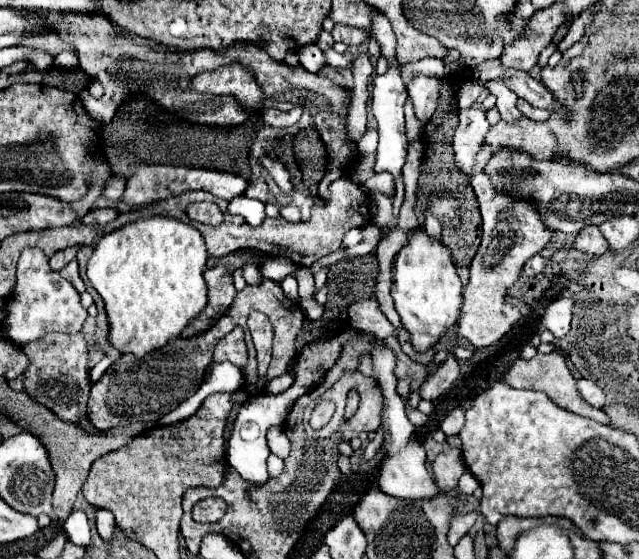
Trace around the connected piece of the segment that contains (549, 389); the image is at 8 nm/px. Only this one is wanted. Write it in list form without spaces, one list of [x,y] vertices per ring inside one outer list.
[[[551,353],[551,355],[537,355],[529,361],[523,361],[519,359],[507,373],[505,373],[505,381],[515,387],[515,389],[533,389],[533,391],[543,391],[555,405],[571,411],[571,413],[577,413],[577,415],[583,415],[583,417],[589,417],[589,419],[595,419],[603,425],[609,425],[609,417],[601,411],[601,409],[595,409],[591,407],[589,403],[585,403],[577,391],[577,385],[575,385],[575,379],[573,375],[569,373],[567,365],[565,365],[565,357],[561,353]]]

